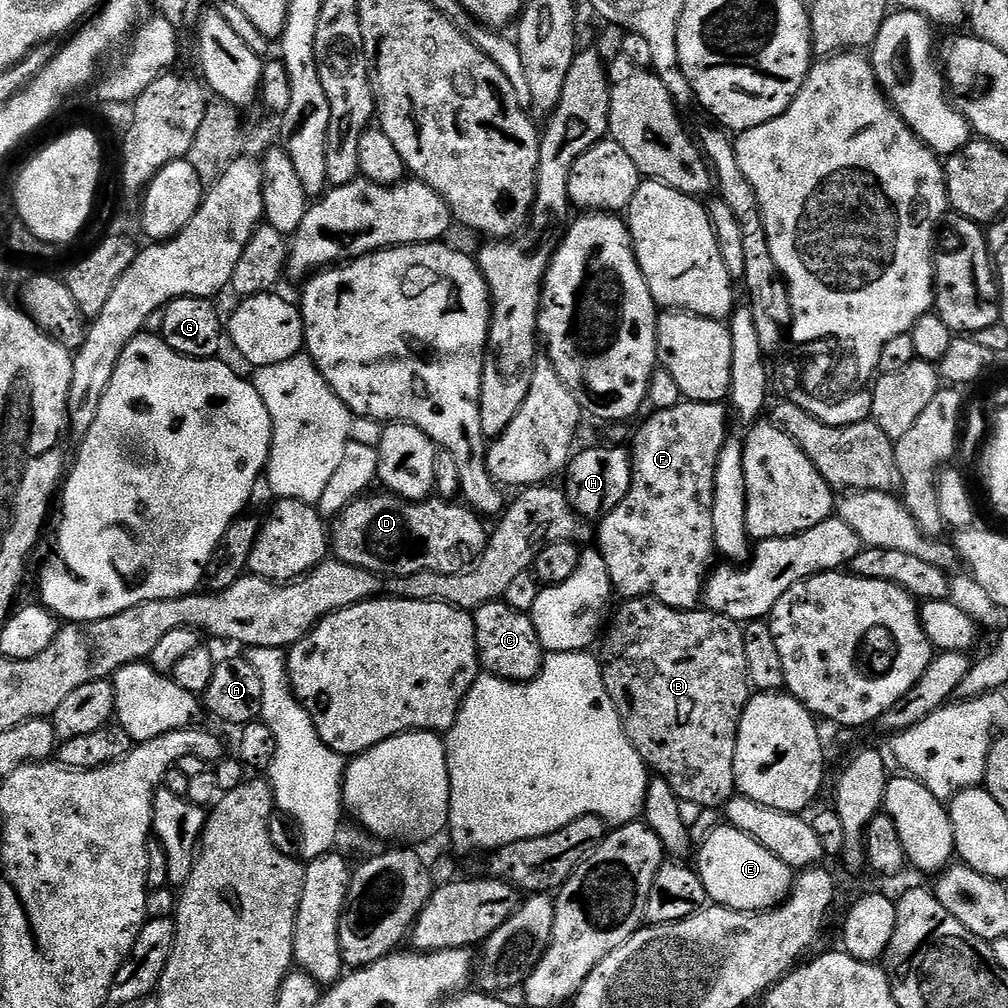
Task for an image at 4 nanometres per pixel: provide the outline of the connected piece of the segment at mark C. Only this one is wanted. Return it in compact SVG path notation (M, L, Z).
M495 600L475 609L472 617L476 631L476 649L480 655L480 666L485 673L503 680L527 682L542 670L544 647L540 644L538 630L527 612L514 610L509 604Z

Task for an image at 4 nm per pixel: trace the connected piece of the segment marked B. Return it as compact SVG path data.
M634 596L623 601L624 605L615 612L607 625L602 636L602 643L599 645L598 659L602 678L610 698L620 715L620 721L624 727L626 738L638 750L645 764L655 775L661 776L666 782L670 782L670 790L685 805L697 804L700 808L723 809L724 805L737 795L736 779L734 778L734 750L736 749L736 731L740 725L740 719L744 708L750 699L750 685L748 681L746 646L744 645L744 629L737 621L726 618L717 612L707 610L685 610L682 608L671 608L662 602L646 596Z

